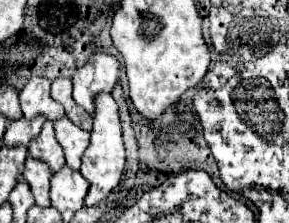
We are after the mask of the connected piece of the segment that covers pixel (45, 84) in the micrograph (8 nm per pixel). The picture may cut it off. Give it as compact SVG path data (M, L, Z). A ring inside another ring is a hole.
M30 77L24 89L20 91L20 105L24 117L32 119L36 115L46 115L46 119L54 121L64 115L64 107L50 97L50 81L46 77Z

